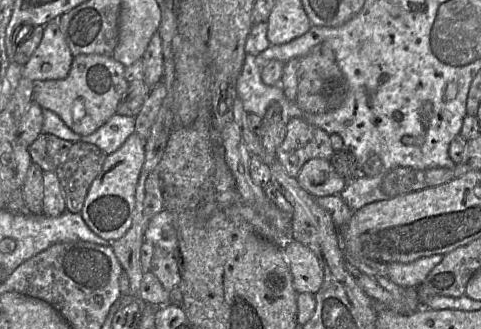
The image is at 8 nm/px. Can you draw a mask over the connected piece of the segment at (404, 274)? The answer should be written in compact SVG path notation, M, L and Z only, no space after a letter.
M435 254L409 263L387 263L387 278L401 287L417 288L430 271L441 262L444 255Z

